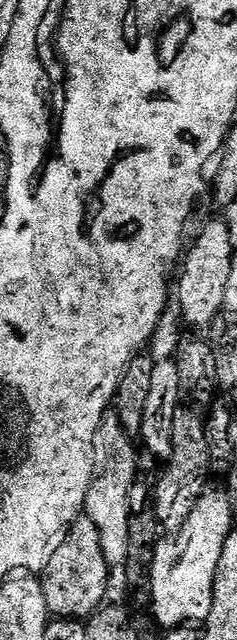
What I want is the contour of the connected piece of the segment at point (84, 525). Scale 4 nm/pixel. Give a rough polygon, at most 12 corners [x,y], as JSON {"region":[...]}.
{"region":[[80,517],[41,573],[47,612],[88,619],[111,566]]}

